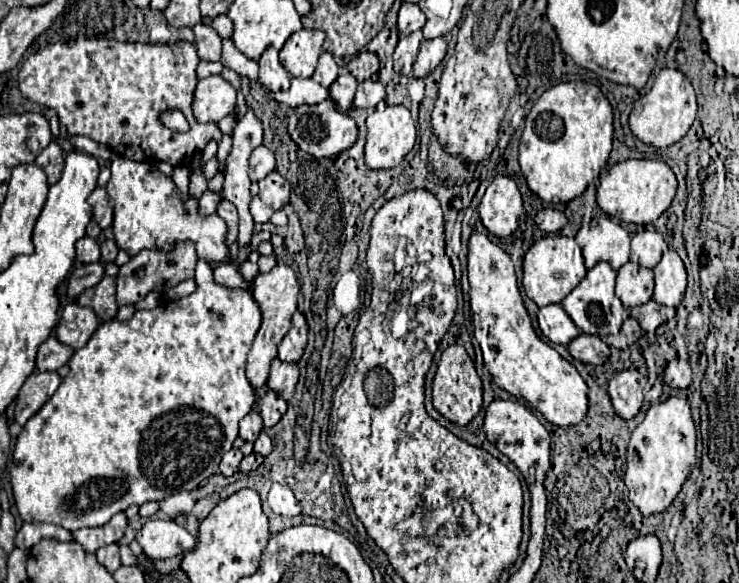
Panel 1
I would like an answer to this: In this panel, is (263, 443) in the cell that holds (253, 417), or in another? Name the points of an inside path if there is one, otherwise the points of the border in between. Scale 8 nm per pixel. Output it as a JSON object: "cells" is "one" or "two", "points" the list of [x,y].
{"cells":"two","points":[[254,444],[255,440],[257,440],[257,436],[262,431],[265,430]]}

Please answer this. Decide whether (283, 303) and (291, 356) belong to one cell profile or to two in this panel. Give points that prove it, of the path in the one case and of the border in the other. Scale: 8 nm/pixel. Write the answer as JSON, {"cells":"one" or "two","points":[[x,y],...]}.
{"cells":"two","points":[[277,359],[279,344],[281,343],[281,340],[287,335],[287,332],[289,332],[291,327],[291,320],[293,319],[295,312],[300,310]]}

